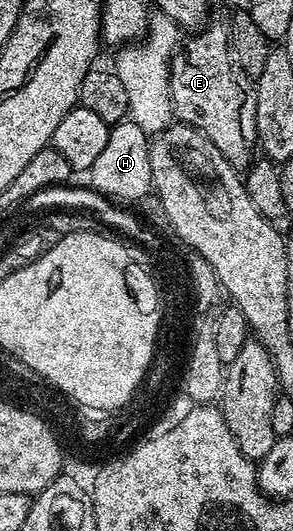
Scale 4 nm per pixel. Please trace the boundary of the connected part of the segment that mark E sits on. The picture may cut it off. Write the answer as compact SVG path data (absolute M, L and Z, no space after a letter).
M207 27L199 31L195 40L190 40L181 49L180 55L173 61L170 70L170 93L174 115L181 123L191 124L200 130L214 143L216 150L224 154L224 158L235 168L242 170L255 159L256 145L258 144L258 130L256 128L256 94L254 93L255 81L240 70L235 64L225 31L218 28Z

